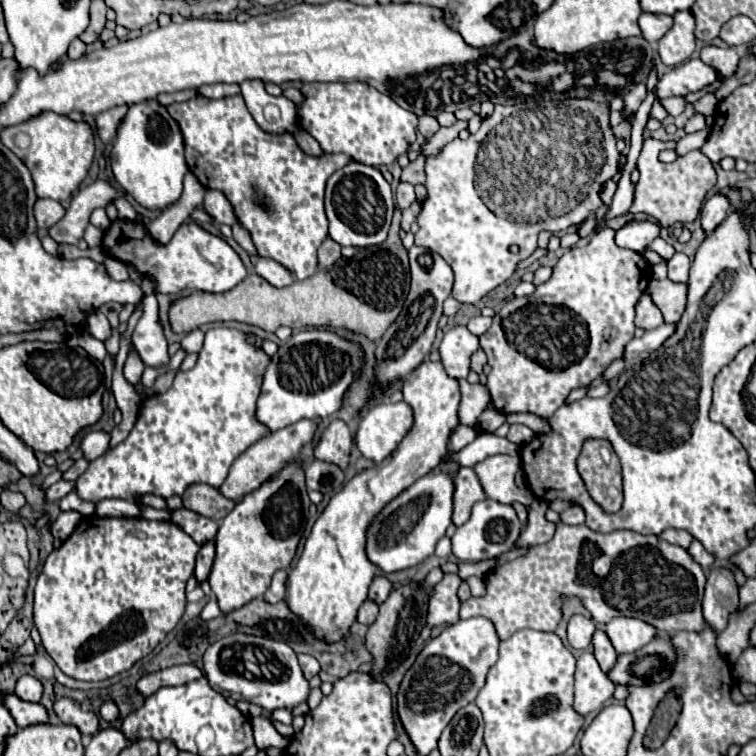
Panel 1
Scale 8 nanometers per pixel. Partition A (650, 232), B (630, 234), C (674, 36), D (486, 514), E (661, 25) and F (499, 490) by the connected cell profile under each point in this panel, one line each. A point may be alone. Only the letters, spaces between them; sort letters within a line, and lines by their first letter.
A B
C
D
E
F

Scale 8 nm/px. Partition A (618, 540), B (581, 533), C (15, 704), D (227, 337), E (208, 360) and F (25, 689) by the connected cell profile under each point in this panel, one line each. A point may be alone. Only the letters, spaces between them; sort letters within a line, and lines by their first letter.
A B
C
D E
F

